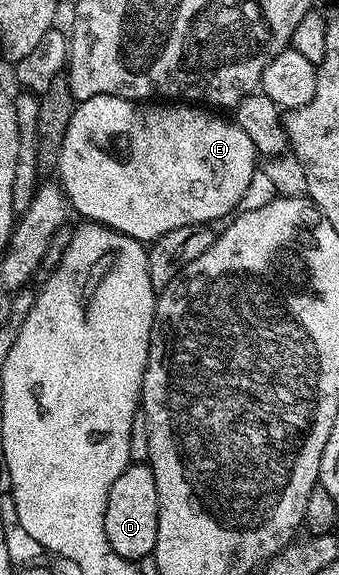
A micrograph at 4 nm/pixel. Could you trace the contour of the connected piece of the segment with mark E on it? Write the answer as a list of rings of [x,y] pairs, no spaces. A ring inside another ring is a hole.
[[[96,95],[87,101],[77,102],[72,115],[72,123],[68,123],[68,131],[64,135],[64,143],[58,156],[56,170],[57,176],[62,176],[60,188],[66,194],[69,208],[73,212],[75,209],[86,221],[96,221],[99,225],[107,225],[108,228],[120,231],[143,243],[155,241],[156,238],[168,231],[176,231],[176,227],[204,225],[215,223],[214,221],[220,220],[221,217],[227,216],[226,218],[229,218],[239,208],[237,205],[243,204],[249,191],[249,180],[252,179],[256,170],[256,164],[254,164],[256,150],[252,139],[248,139],[248,135],[244,135],[244,131],[238,126],[237,121],[233,119],[225,121],[224,118],[217,117],[217,115],[222,116],[209,108],[199,107],[194,103],[143,103],[112,95]]]

